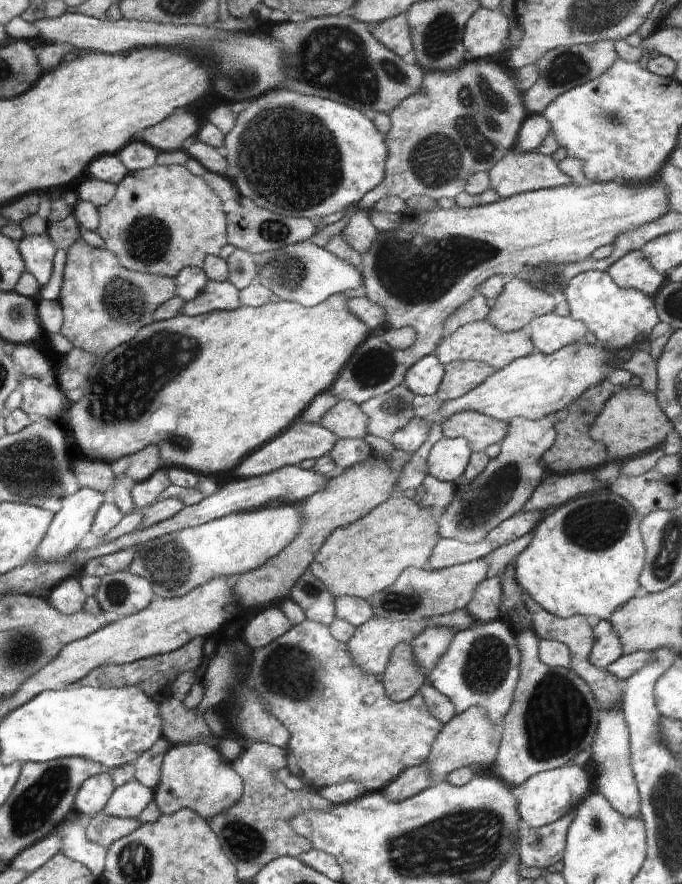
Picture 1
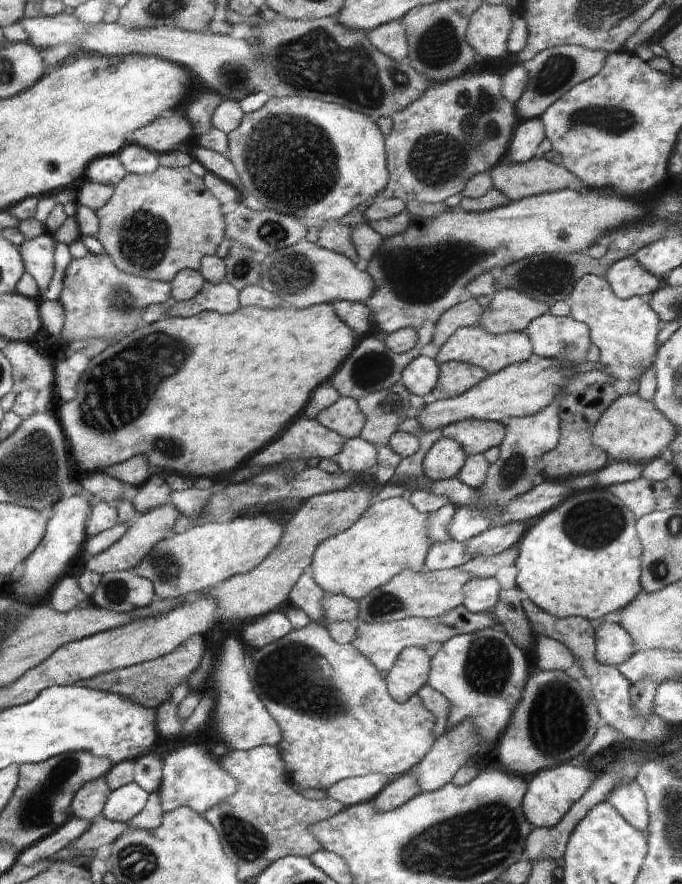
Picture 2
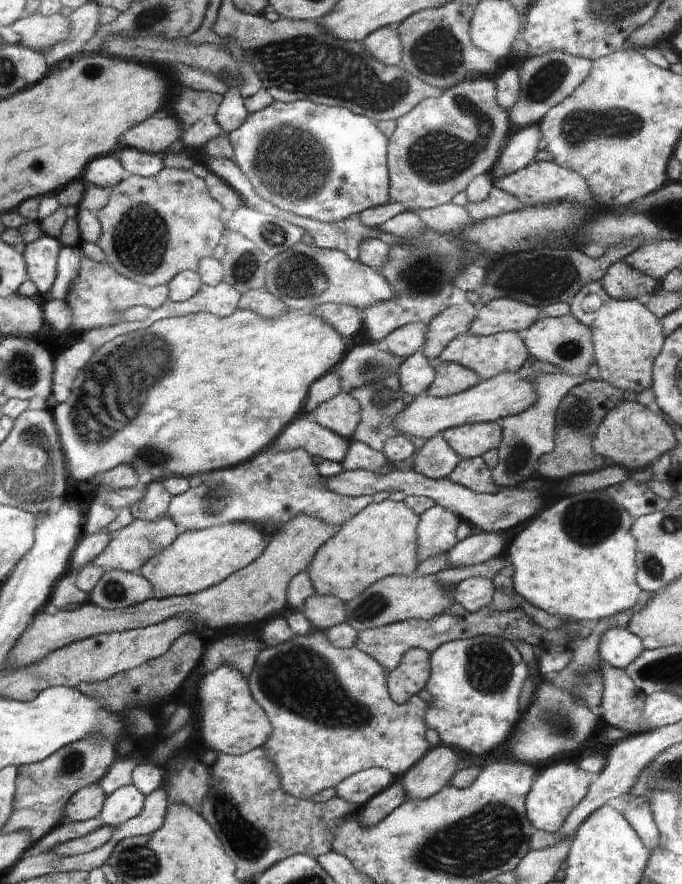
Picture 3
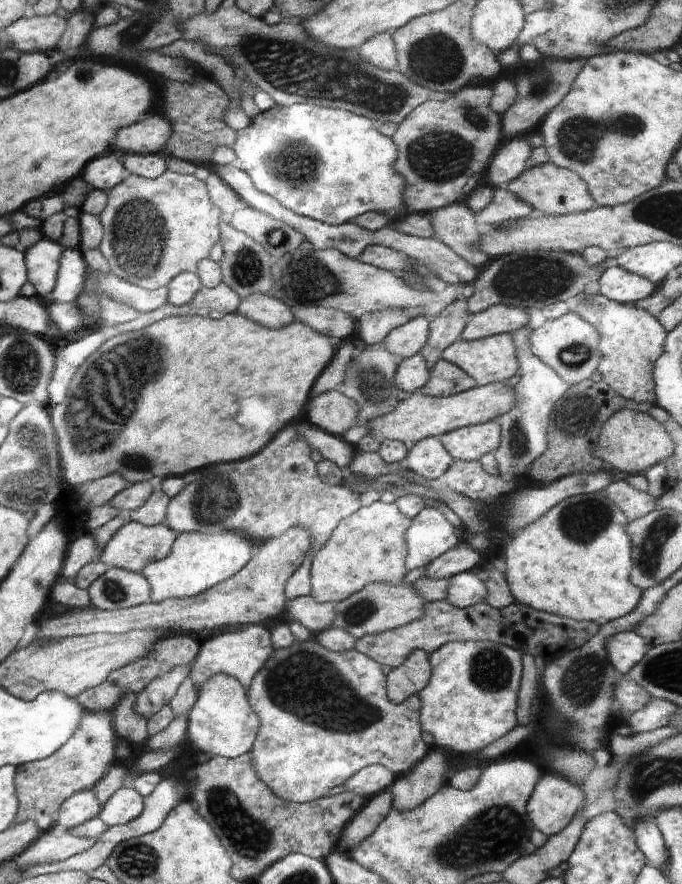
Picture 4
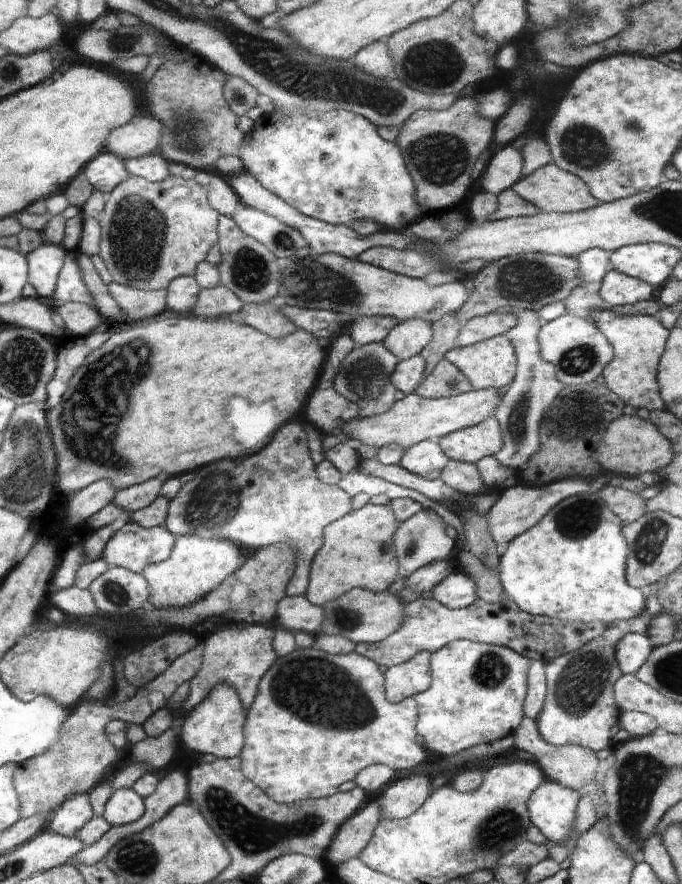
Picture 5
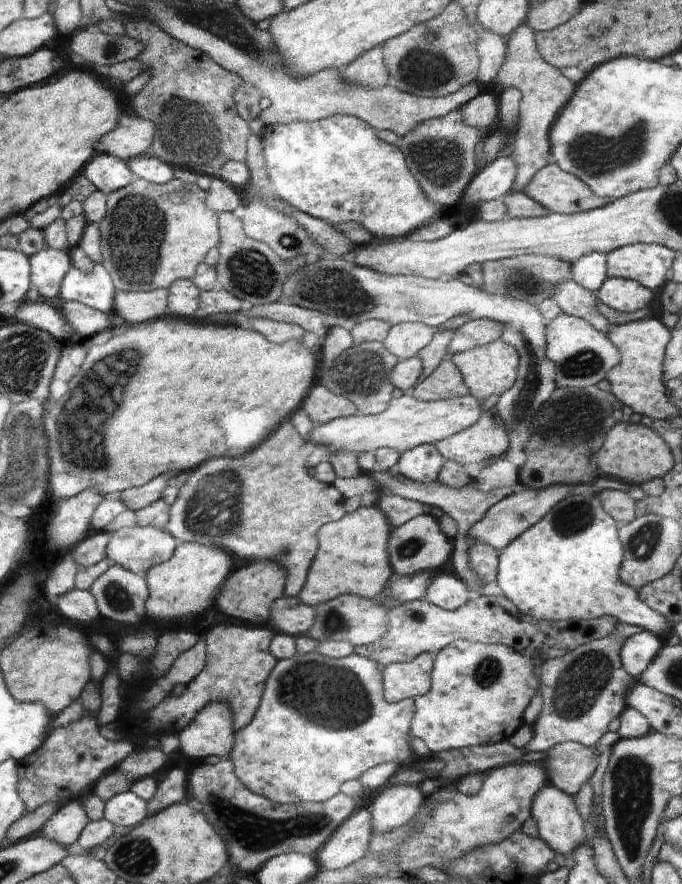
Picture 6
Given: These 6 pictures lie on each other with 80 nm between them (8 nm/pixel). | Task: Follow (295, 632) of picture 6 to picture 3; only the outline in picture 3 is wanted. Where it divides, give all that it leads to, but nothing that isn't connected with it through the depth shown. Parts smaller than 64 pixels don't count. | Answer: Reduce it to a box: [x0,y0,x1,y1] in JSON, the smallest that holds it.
[302,594,346,630]

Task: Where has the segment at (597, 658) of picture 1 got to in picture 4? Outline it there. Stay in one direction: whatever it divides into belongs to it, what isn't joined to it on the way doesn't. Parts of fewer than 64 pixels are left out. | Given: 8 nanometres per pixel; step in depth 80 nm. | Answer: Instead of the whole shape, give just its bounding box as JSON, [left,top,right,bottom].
[606,631,648,675]

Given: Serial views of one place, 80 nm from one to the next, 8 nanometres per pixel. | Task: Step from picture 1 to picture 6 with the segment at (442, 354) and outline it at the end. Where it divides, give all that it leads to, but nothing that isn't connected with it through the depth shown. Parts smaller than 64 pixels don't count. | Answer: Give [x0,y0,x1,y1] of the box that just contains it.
[451,338,520,400]

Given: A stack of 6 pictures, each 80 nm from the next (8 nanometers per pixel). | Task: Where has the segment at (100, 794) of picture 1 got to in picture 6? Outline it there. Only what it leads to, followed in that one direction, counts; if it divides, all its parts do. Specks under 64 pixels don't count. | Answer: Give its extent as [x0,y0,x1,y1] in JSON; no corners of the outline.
[38,800,89,847]

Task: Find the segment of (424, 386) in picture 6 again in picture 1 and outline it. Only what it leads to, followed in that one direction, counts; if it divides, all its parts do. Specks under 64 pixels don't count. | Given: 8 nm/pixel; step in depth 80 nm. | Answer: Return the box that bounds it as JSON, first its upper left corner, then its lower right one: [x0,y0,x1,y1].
[435,361,497,403]

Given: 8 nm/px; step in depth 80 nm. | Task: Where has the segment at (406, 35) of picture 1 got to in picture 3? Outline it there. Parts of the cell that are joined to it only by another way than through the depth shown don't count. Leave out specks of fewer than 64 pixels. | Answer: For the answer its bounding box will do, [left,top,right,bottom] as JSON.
[362,26,403,66]

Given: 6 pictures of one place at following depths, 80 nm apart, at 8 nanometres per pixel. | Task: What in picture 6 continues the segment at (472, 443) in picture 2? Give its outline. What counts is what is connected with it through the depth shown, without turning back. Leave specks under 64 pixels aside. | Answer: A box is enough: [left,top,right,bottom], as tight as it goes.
[435,408,511,466]

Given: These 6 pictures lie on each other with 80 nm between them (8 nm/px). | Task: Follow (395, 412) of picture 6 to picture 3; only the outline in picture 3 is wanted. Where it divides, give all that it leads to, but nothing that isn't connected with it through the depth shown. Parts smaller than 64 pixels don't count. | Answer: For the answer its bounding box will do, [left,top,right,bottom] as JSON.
[388,371,538,438]

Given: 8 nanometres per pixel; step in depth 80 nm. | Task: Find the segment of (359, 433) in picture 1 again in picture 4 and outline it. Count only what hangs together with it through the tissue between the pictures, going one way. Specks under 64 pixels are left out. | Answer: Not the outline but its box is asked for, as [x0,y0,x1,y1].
[305,391,360,437]

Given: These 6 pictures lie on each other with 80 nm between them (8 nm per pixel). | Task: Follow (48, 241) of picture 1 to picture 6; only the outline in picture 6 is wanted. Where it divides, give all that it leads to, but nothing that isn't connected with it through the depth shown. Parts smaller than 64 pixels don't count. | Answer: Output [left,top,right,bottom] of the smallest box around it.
[30,246,70,299]

